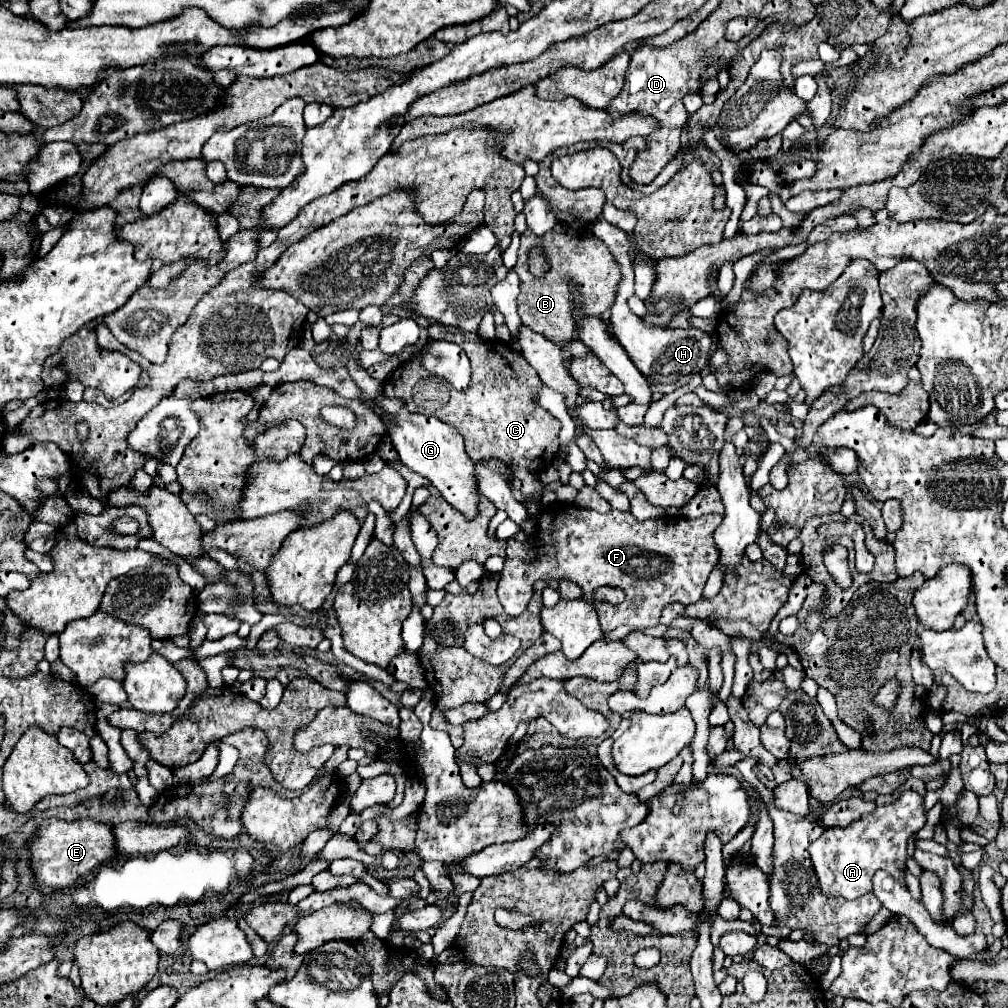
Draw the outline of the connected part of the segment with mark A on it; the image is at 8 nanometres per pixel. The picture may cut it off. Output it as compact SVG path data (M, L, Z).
M905 791L895 803L877 807L873 813L863 815L845 829L825 829L825 833L809 845L821 891L827 897L841 895L845 899L857 899L873 891L873 873L879 869L887 871L901 885L905 885L907 841L915 831L923 829L925 823L927 815L923 795L917 791Z

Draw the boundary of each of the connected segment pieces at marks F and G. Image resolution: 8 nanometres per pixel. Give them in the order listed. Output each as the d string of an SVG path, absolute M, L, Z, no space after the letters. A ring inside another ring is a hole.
M553 503L539 517L539 531L535 535L541 541L539 549L537 545L521 545L511 539L497 597L505 611L517 617L527 607L537 579L571 579L583 589L583 599L599 613L603 633L619 625L631 625L635 629L655 627L669 603L693 605L701 599L705 581L719 557L713 539L719 521L721 515L703 515L699 519L665 515L637 521L631 511L611 509L609 513L599 513L569 503ZM525 561L531 561L531 567ZM601 585L625 589L625 601L619 605L595 601L593 589Z
M381 395L373 403L373 413L379 419L387 419L387 435L393 443L393 447L399 453L399 459L405 467L409 467L415 473L421 473L427 477L443 495L445 501L449 501L455 509L465 513L467 517L473 517L477 513L477 501L479 493L473 481L473 461L463 449L463 437L451 429L451 425L445 425L443 421L435 419L433 415L421 415L411 413L403 401L387 399Z

